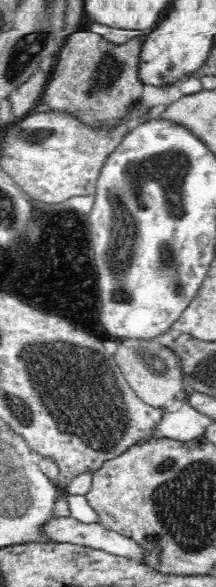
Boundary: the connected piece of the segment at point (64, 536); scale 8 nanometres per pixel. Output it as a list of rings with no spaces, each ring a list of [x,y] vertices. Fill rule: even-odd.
[[[71,516],[62,519],[55,518],[46,522],[41,532],[47,540],[53,540],[53,542],[68,542],[86,548],[103,550],[136,561],[147,557],[147,550],[144,550],[129,536],[122,536],[113,530],[106,530],[99,523],[82,524]]]

